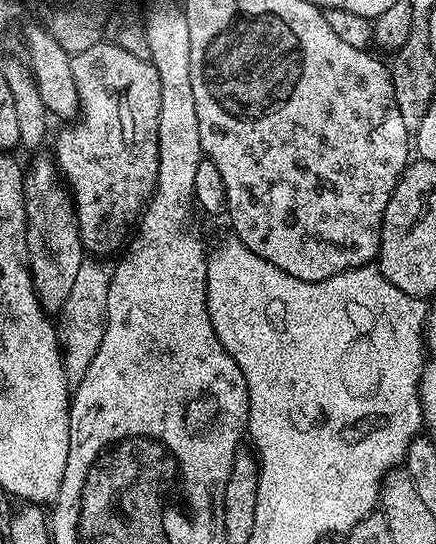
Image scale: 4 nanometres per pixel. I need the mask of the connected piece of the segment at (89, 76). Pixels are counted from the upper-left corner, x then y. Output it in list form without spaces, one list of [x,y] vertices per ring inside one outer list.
[[[102,39],[94,47],[88,47],[86,51],[75,54],[71,58],[71,63],[74,71],[74,87],[78,87],[78,95],[80,96],[80,112],[78,114],[80,125],[73,124],[71,127],[64,127],[64,130],[57,135],[54,160],[68,192],[72,195],[72,203],[76,207],[76,221],[80,224],[80,242],[84,244],[85,250],[93,258],[104,259],[102,257],[108,257],[111,253],[116,252],[119,254],[125,248],[130,237],[128,228],[131,225],[133,228],[139,222],[148,202],[152,199],[152,193],[156,189],[158,153],[160,151],[159,123],[160,112],[162,111],[162,79],[158,77],[158,71],[152,65],[151,60],[142,61],[134,55],[130,55],[128,51],[122,51],[122,47],[118,47],[108,39]]]

